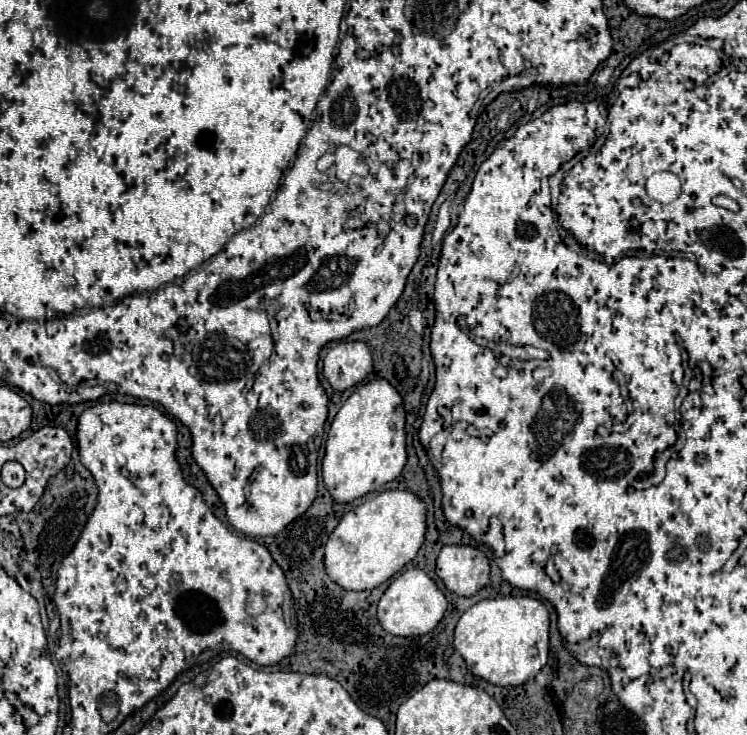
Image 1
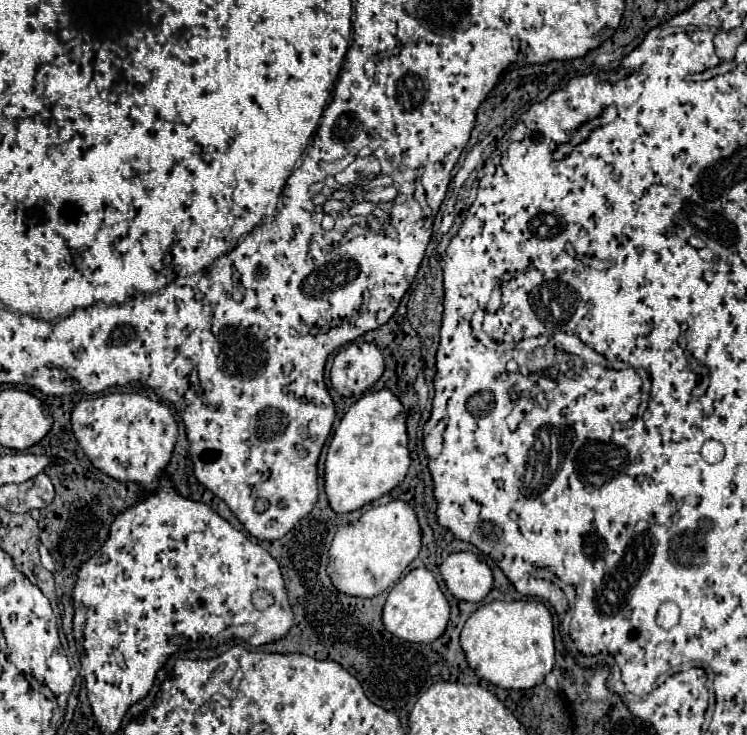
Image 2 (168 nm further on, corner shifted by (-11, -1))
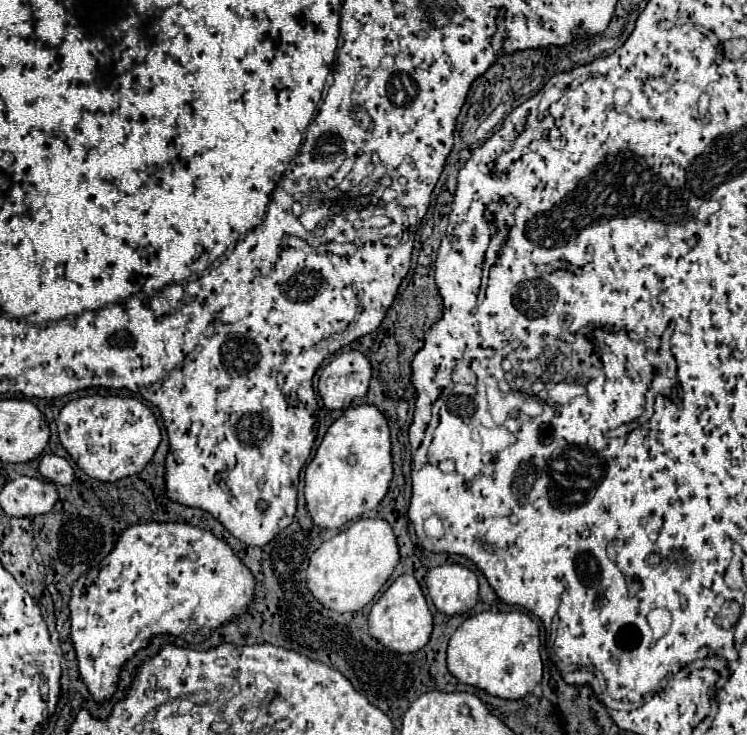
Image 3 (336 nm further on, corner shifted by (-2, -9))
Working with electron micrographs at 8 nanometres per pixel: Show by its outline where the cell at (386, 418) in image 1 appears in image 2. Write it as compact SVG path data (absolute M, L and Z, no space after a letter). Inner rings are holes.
M389 391L365 393L343 415L327 449L325 459L325 493L335 513L349 513L377 501L397 487L409 469L407 425L401 401Z

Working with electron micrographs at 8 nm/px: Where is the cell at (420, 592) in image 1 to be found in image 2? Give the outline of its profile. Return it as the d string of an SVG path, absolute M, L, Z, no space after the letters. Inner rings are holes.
M425 567L409 571L387 595L383 605L383 625L389 633L411 643L431 643L447 627L449 621L449 603L441 593L435 577Z

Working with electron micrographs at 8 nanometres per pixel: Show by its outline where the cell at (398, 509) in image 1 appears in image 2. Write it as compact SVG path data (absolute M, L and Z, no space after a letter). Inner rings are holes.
M391 501L367 509L357 521L339 529L327 557L327 573L345 595L351 597L377 597L389 589L409 563L419 555L421 527L415 511L405 501Z

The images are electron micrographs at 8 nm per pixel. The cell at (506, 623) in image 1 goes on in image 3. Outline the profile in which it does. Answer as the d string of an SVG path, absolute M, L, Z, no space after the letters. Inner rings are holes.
M522 611L476 613L450 637L448 669L458 681L478 687L494 697L522 699L542 681L540 629L536 621Z

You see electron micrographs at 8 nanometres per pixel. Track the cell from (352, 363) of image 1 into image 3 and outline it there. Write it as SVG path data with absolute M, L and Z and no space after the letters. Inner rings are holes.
M344 351L322 367L318 391L328 409L344 409L356 397L366 395L372 365L360 351Z

